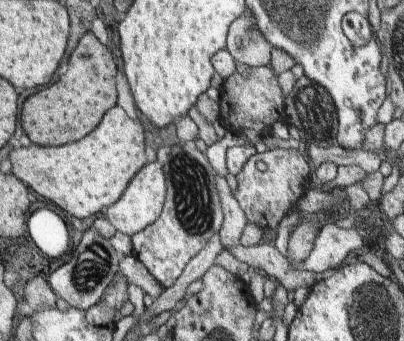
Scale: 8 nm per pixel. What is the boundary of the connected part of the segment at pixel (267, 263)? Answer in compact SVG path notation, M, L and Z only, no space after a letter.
M240 243L228 251L247 263L252 271L258 271L282 284L289 293L293 293L298 287L310 288L317 282L314 272L298 271L274 244L260 243L247 248Z

